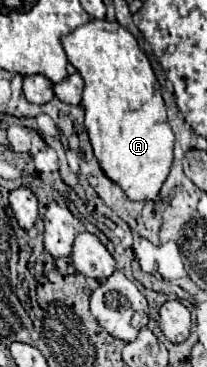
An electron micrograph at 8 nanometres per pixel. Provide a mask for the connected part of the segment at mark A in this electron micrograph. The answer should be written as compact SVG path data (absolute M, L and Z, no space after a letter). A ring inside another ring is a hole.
M90 19L86 25L78 27L74 33L62 39L68 61L78 69L86 87L82 107L86 111L86 131L104 175L120 185L130 201L158 201L160 187L164 185L168 171L172 167L172 147L174 133L166 121L166 105L162 99L160 83L150 67L148 57L140 51L138 41L130 31L118 23Z

